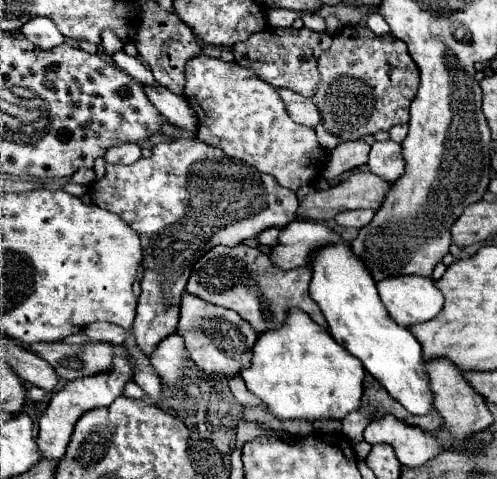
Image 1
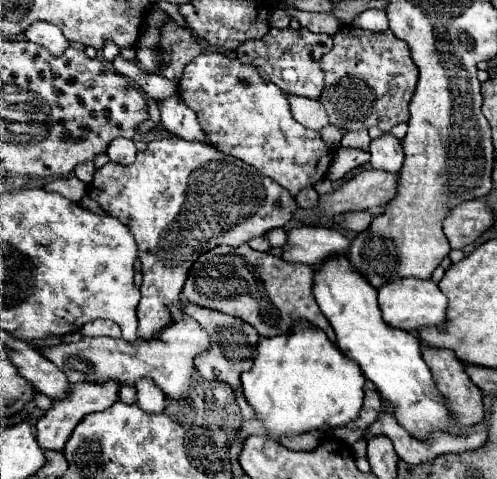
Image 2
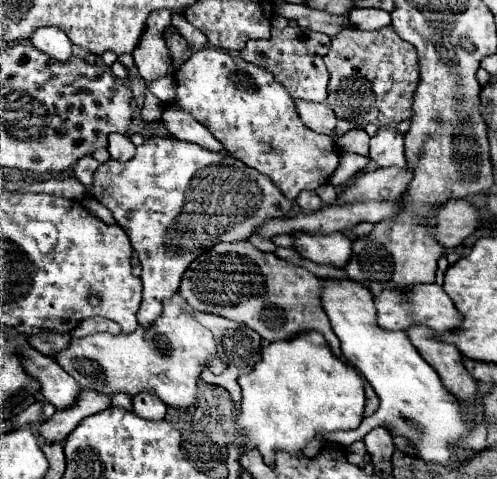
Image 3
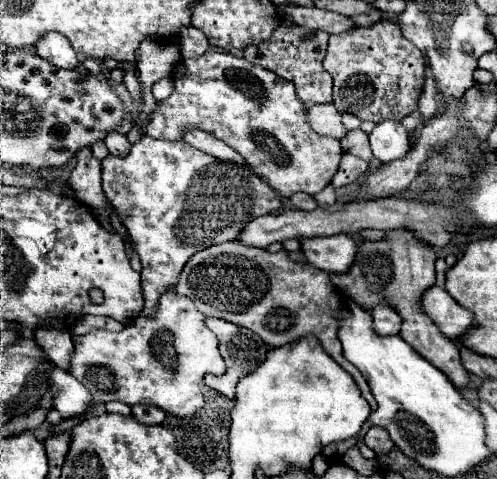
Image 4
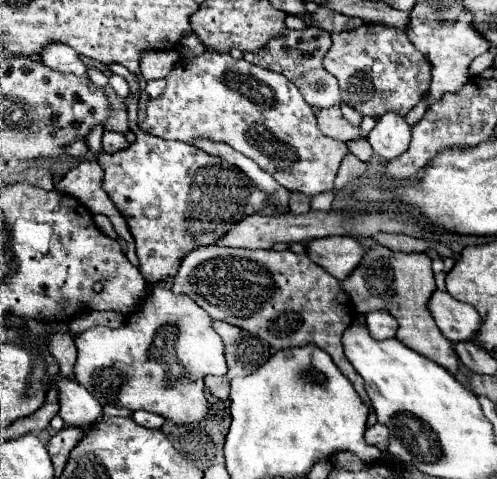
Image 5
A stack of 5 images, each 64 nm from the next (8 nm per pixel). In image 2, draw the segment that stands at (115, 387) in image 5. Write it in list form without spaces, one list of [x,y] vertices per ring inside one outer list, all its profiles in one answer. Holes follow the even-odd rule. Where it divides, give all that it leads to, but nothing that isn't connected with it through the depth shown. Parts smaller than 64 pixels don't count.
[[[182,302],[170,304],[170,324],[164,326],[164,330],[156,332],[152,340],[136,338],[136,342],[126,344],[122,338],[112,340],[108,336],[98,338],[82,338],[72,344],[58,344],[50,348],[42,348],[40,352],[52,360],[72,384],[76,382],[96,382],[106,384],[108,380],[114,380],[122,386],[136,386],[138,380],[150,378],[154,384],[164,392],[166,398],[172,400],[186,400],[190,394],[190,380],[196,372],[194,358],[200,352],[206,352],[210,348],[210,336],[192,320],[190,316],[184,316]]]

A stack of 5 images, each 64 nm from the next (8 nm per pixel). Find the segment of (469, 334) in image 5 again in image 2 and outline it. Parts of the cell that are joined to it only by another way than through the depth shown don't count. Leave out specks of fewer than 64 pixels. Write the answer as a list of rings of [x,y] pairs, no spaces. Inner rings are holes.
[[[408,278],[408,280],[384,284],[378,290],[378,304],[380,304],[382,318],[388,326],[408,330],[408,332],[424,328],[424,326],[442,326],[448,320],[448,314],[446,314],[448,312],[448,298],[432,280]]]

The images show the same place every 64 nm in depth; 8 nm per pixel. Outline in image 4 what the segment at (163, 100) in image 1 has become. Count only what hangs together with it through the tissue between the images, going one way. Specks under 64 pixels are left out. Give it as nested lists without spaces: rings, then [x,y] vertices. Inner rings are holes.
[[[190,130],[190,132],[184,136],[184,140],[186,140],[188,144],[192,144],[194,148],[198,148],[198,150],[202,150],[202,152],[214,156],[214,158],[226,158],[226,160],[230,160],[230,162],[242,164],[242,166],[246,166],[246,168],[252,170],[252,166],[248,166],[246,160],[244,160],[236,150],[232,150],[230,146],[226,146],[224,142],[220,142],[218,138],[214,138],[214,136],[208,134],[208,132]]]

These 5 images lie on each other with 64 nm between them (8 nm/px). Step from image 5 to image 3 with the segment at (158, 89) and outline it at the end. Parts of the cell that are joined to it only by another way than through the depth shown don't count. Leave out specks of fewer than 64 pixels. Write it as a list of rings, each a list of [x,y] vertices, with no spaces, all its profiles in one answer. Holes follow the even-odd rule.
[[[164,76],[152,82],[148,87],[162,103],[169,103],[176,93],[176,81],[170,76]]]

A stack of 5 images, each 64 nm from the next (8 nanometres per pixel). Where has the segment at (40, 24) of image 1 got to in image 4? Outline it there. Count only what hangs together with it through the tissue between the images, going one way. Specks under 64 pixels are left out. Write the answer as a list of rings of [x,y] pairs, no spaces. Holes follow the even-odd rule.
[[[50,32],[50,34],[42,36],[38,40],[38,44],[36,44],[36,52],[38,52],[38,56],[42,56],[44,60],[52,62],[58,68],[72,70],[72,68],[76,68],[80,64],[78,58],[76,58],[74,48],[58,32]]]

